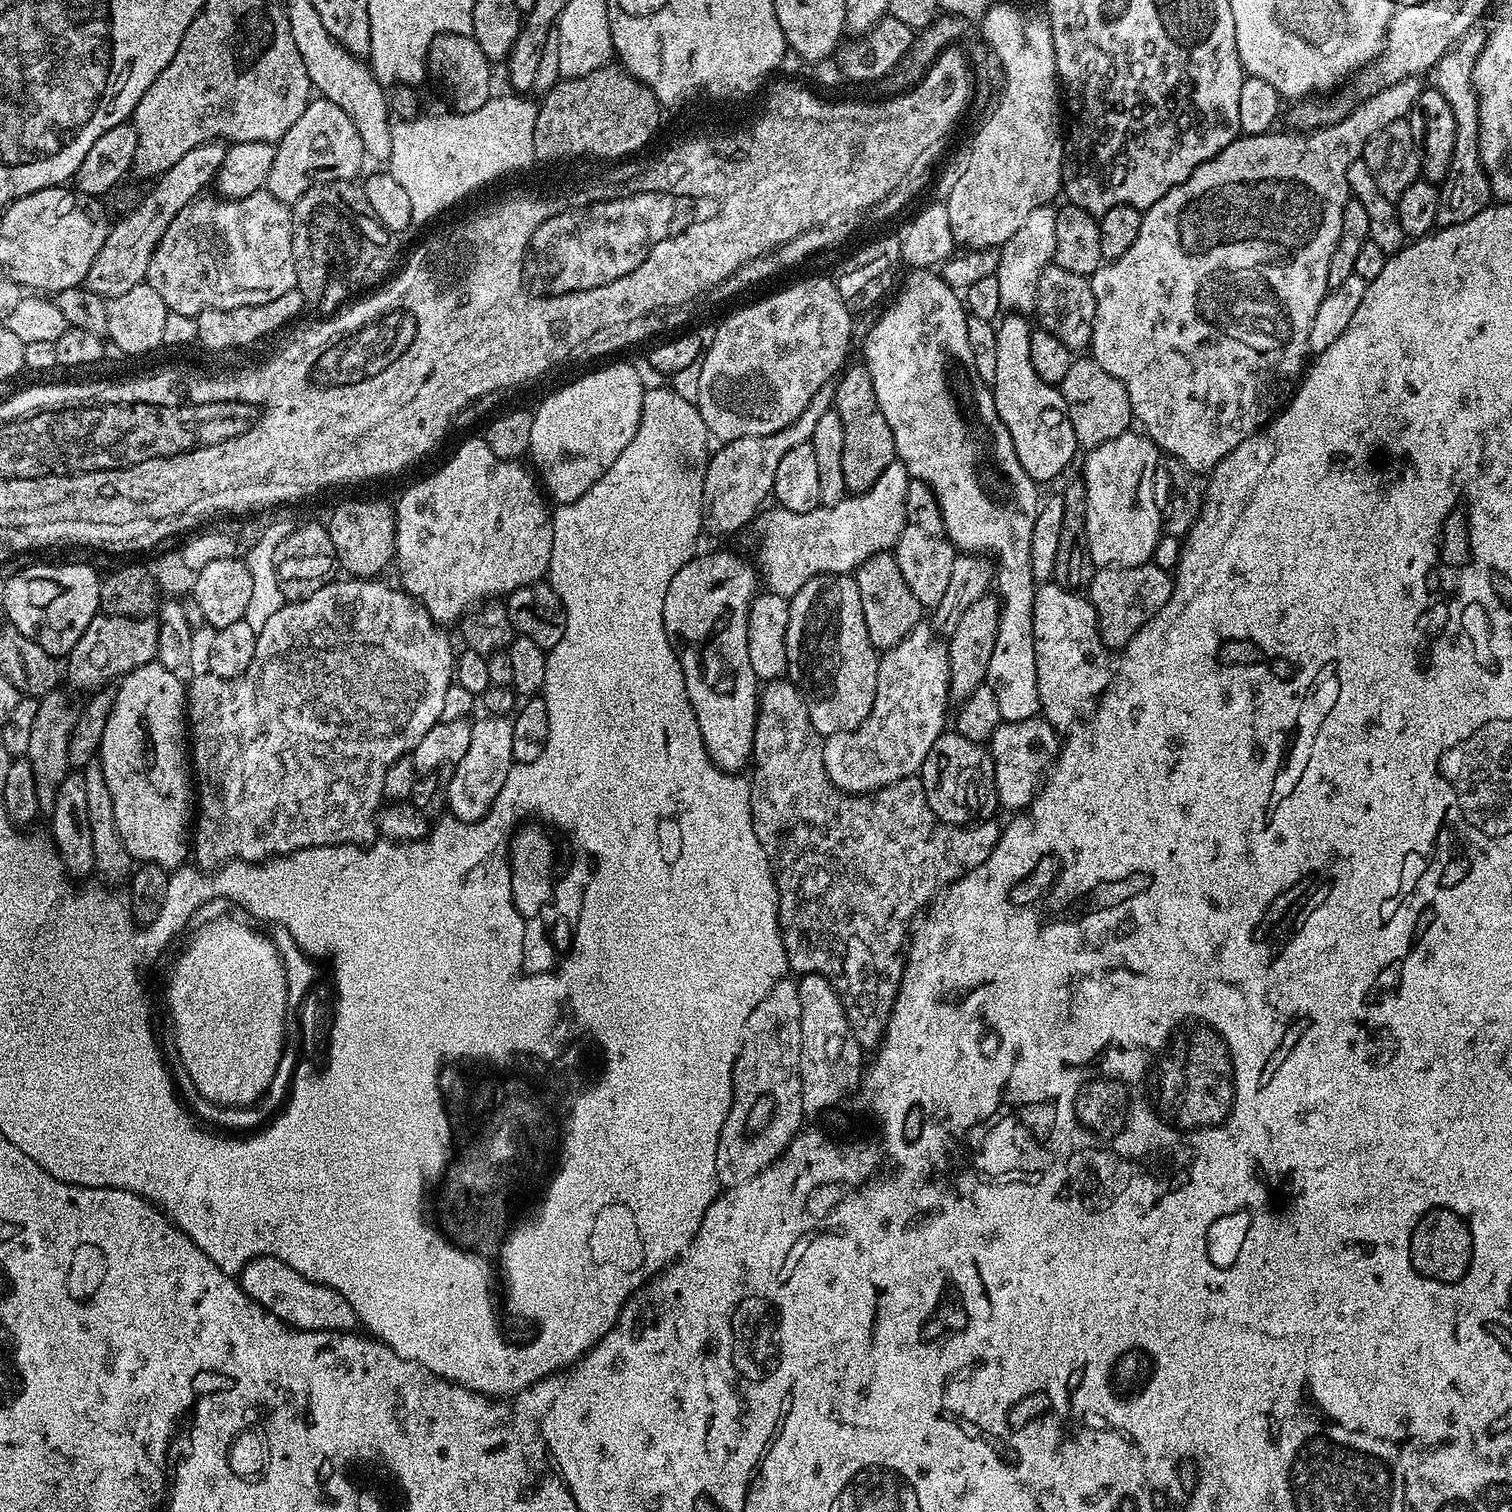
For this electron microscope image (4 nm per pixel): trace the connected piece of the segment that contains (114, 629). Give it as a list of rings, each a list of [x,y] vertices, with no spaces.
[[[97,614],[86,626],[82,638],[66,654],[66,684],[81,688],[84,694],[105,687],[110,680],[122,678],[138,666],[153,663],[157,659],[159,622],[155,615],[109,616]]]

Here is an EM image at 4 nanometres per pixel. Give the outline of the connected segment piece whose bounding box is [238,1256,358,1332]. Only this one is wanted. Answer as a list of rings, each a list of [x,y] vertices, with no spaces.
[[[273,1256],[254,1258],[238,1273],[238,1279],[240,1281],[240,1289],[250,1299],[261,1304],[267,1312],[274,1314],[284,1324],[289,1324],[292,1328],[298,1328],[302,1332],[327,1332],[329,1330],[346,1332],[357,1327],[358,1321],[354,1306],[350,1306],[350,1302],[346,1302],[346,1298],[342,1298],[342,1294],[338,1294],[338,1290],[298,1274],[298,1270],[294,1270],[294,1266],[286,1266],[286,1262],[282,1262],[278,1258]]]

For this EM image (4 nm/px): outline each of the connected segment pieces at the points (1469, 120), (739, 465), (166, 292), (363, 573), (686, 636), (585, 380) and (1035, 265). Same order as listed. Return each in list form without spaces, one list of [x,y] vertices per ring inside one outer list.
[[[1479,27],[1470,29],[1458,43],[1436,63],[1430,73],[1431,83],[1450,102],[1450,110],[1454,110],[1456,123],[1456,141],[1454,154],[1450,158],[1448,177],[1439,185],[1440,201],[1436,223],[1439,227],[1449,228],[1455,224],[1474,218],[1474,214],[1493,203],[1492,187],[1484,167],[1480,164],[1480,107],[1476,101],[1476,92],[1472,89],[1472,71],[1478,54],[1484,49],[1485,33]]]
[[[829,382],[818,386],[818,394],[810,398],[806,410],[802,410],[802,414],[798,414],[798,418],[794,418],[790,426],[774,434],[734,438],[721,443],[720,449],[717,452],[715,449],[711,453],[702,490],[702,528],[705,533],[713,532],[716,536],[728,536],[731,532],[746,527],[748,523],[749,527],[757,519],[758,513],[765,507],[764,499],[772,496],[774,477],[782,458],[789,450],[794,450],[794,446],[802,446],[811,441],[814,425],[821,420],[822,414],[833,411],[835,399],[835,383]]]
[[[266,190],[244,196],[241,200],[215,199],[211,200],[208,194],[204,194],[184,207],[174,218],[174,222],[170,222],[170,226],[162,234],[162,238],[150,258],[146,283],[154,290],[158,290],[162,302],[166,302],[169,313],[177,312],[196,317],[202,310],[210,310],[211,308],[214,310],[234,310],[238,306],[258,306],[262,302],[274,302],[274,298],[282,298],[282,294],[286,294],[286,290],[297,287],[296,271],[294,270],[294,246],[292,245],[292,208],[278,198],[271,196]]]
[[[348,500],[340,504],[332,512],[332,517],[326,520],[330,534],[330,542],[336,551],[336,563],[352,578],[376,578],[384,567],[391,565],[396,550],[396,513],[391,503],[384,500]]]
[[[708,552],[697,555],[682,570],[670,578],[670,590],[666,590],[666,603],[662,605],[662,622],[666,634],[670,638],[672,648],[676,651],[678,662],[682,666],[682,674],[686,682],[686,694],[690,698],[690,706],[694,710],[694,718],[698,718],[698,730],[702,730],[704,745],[708,756],[723,772],[733,774],[741,771],[743,764],[747,765],[752,758],[752,747],[754,746],[754,730],[756,729],[756,709],[758,707],[758,681],[754,674],[754,666],[750,666],[750,650],[748,649],[748,615],[752,609],[752,599],[758,595],[758,568],[755,563],[743,560],[736,552]]]
[[[608,364],[605,368],[600,368],[597,372],[588,372],[585,376],[578,377],[573,384],[550,393],[537,408],[534,408],[528,452],[536,463],[535,471],[547,495],[551,499],[553,496],[557,505],[573,504],[586,489],[594,486],[598,478],[602,478],[602,474],[606,474],[610,466],[614,466],[614,458],[622,454],[622,450],[638,430],[645,391],[646,384],[640,381],[640,372],[634,365]]]
[[[1044,205],[1030,210],[1025,222],[999,247],[999,262],[996,267],[998,291],[1001,294],[1001,309],[1003,311],[1027,315],[1035,309],[1037,284],[1041,278],[1041,270],[1047,268],[1053,261],[1055,247],[1056,208]]]

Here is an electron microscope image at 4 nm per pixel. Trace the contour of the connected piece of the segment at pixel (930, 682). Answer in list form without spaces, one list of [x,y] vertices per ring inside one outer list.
[[[921,622],[898,646],[887,649],[880,656],[878,666],[878,690],[874,694],[874,706],[862,726],[852,732],[834,734],[824,740],[824,769],[828,781],[841,788],[843,792],[863,794],[877,792],[905,780],[907,776],[919,773],[922,762],[926,762],[926,754],[930,754],[930,746],[946,731],[944,719],[949,719],[948,679],[950,666],[948,665],[948,645],[934,631],[931,623]]]

